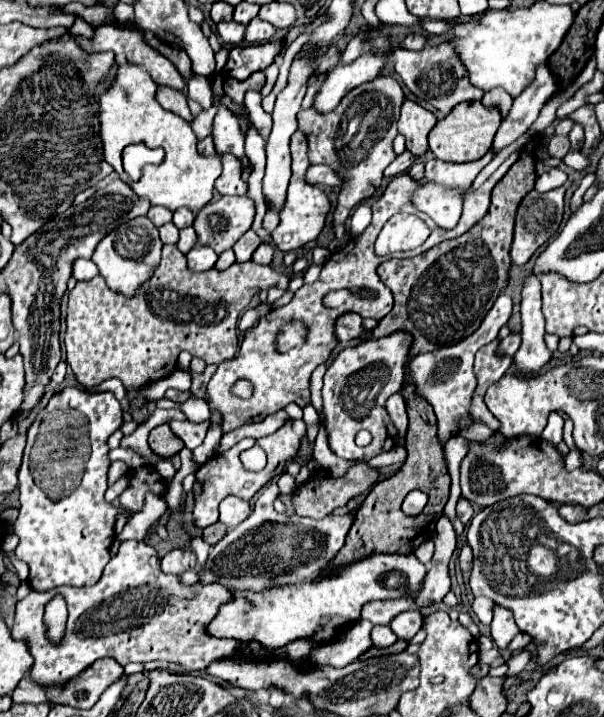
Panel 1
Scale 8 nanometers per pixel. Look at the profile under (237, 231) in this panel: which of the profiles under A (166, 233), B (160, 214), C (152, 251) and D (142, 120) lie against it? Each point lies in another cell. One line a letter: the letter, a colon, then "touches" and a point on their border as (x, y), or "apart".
A: apart
B: apart
C: apart
D: touches (202, 208)

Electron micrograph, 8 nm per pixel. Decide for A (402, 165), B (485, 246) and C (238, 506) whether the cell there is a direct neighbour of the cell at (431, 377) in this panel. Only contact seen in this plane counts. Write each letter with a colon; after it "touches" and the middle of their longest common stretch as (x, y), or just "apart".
A: apart
B: touches (465, 337)
C: apart

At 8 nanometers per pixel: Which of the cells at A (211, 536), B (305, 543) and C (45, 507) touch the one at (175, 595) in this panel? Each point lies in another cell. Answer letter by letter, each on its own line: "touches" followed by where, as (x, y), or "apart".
A: apart
B: touches (217, 582)
C: touches (71, 585)

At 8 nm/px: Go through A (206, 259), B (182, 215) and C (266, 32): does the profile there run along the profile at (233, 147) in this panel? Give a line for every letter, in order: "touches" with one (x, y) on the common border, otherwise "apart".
A: apart
B: apart
C: apart

